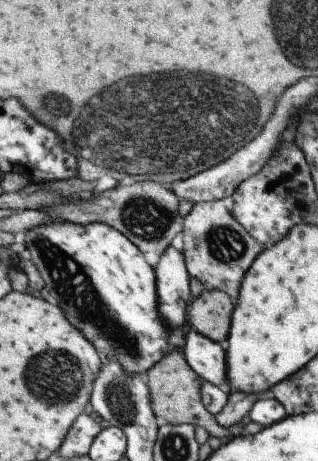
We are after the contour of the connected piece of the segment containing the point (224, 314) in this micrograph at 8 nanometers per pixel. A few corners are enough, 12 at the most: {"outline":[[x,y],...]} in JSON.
{"outline":[[206,289],[189,306],[189,328],[226,345],[235,302]]}

